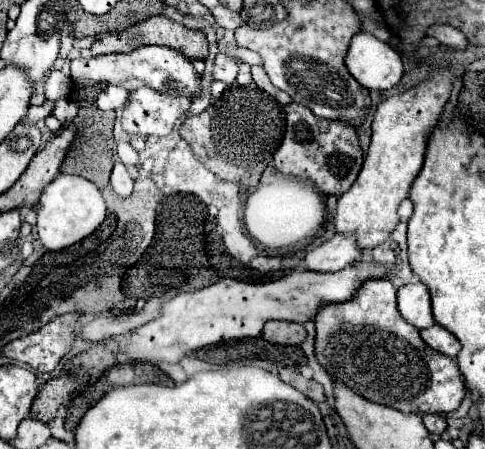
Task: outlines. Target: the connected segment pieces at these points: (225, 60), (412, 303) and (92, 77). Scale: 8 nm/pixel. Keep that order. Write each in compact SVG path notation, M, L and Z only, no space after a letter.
M219 52L217 58L215 58L215 68L213 68L215 80L223 80L223 82L227 82L227 84L231 86L231 84L235 84L237 72L239 72L237 60L231 58L231 56L225 54L225 52Z
M421 282L403 284L397 292L397 304L399 304L401 316L415 328L423 330L435 324L435 318L431 312L431 298L425 284Z
M145 46L129 54L103 54L87 60L77 58L71 62L71 78L81 86L117 84L127 92L133 92L139 86L149 86L167 96L187 96L191 100L201 96L201 76L193 68L191 60L185 54L165 46Z

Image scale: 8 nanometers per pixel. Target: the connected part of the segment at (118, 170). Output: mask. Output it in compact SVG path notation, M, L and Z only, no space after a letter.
M115 162L109 184L111 184L111 188L113 188L119 196L129 196L129 194L133 192L133 178L129 176L127 168L123 166L123 162Z

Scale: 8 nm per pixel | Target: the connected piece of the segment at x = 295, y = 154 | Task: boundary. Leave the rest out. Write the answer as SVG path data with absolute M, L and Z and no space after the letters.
M287 104L285 108L285 136L273 154L275 168L285 176L297 176L311 180L323 194L341 196L347 192L363 164L361 146L353 126L313 116L313 112L301 104Z

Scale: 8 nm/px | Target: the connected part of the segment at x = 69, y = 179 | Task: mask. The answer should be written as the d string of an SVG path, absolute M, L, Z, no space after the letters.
M59 174L53 182L49 182L49 186L45 186L33 208L37 212L37 234L47 250L63 250L73 246L75 242L93 234L105 220L105 200L99 188L81 176Z

